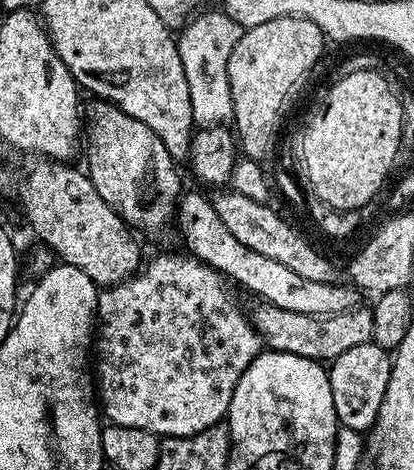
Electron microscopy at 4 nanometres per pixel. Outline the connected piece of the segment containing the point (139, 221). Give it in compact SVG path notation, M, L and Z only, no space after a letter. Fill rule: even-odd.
M95 99L90 108L90 133L84 136L85 171L100 198L112 206L131 229L162 236L176 224L178 202L183 195L179 165L164 142L144 122L124 114L115 104Z

